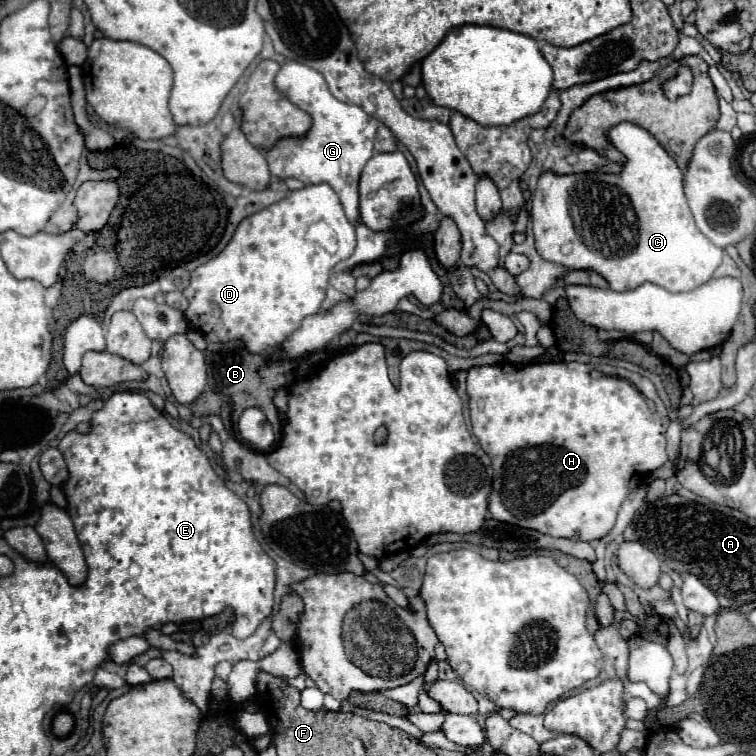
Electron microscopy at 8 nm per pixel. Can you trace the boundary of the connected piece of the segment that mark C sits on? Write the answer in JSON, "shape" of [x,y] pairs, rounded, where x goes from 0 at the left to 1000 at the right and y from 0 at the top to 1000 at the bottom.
{"shape":[[[819,161],[803,175],[808,190],[828,209],[821,230],[784,228],[734,233],[731,228],[721,228],[713,235],[702,272],[710,333],[721,344],[745,349],[753,357],[787,357],[803,370],[806,381],[816,386],[843,381],[851,373],[872,376],[888,386],[911,386],[940,370],[954,349],[956,331],[935,317],[935,312],[919,299],[903,257],[903,230],[893,212],[843,164]]]}

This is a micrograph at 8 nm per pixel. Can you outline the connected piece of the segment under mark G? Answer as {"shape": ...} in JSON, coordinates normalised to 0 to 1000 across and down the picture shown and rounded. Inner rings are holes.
{"shape":[[[377,82],[364,103],[366,119],[372,119],[388,138],[411,151],[414,167],[401,183],[372,185],[358,201],[353,201],[353,214],[358,230],[377,235],[393,235],[401,243],[435,243],[456,278],[464,296],[475,294],[475,233],[485,212],[496,204],[493,188],[501,169],[501,159],[488,153],[480,143],[446,132],[427,103],[425,95],[396,85]]]}

